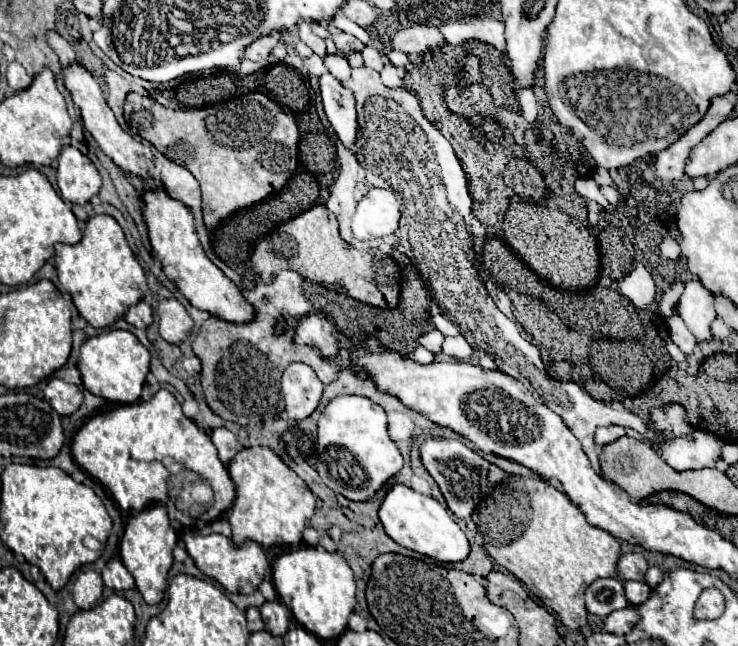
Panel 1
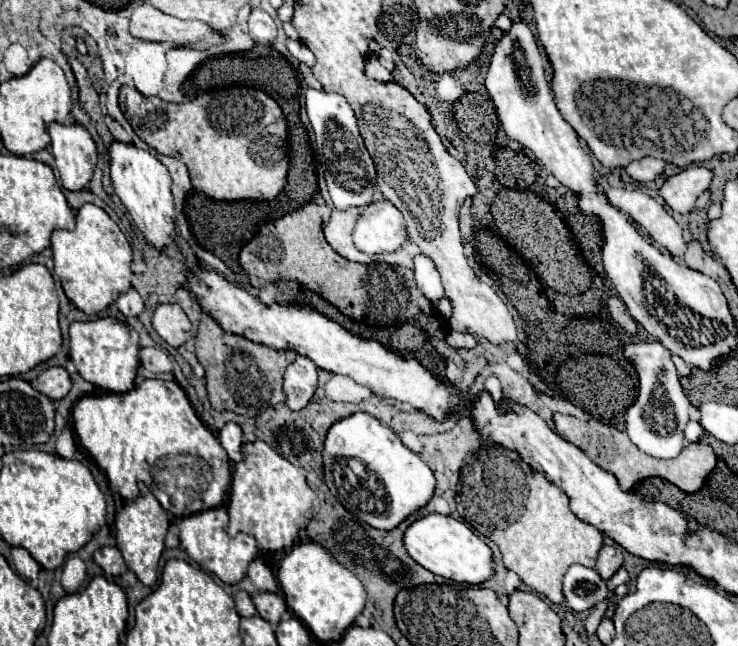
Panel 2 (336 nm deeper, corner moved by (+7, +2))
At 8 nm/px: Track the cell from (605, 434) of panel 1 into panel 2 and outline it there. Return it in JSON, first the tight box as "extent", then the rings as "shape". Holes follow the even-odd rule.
{"extent":[624,343,692,459],"shape":[[[632,343],[626,345],[624,357],[636,367],[640,377],[638,399],[626,413],[626,431],[632,443],[658,459],[674,459],[684,447],[684,427],[692,415],[692,403],[682,391],[680,377],[670,359],[670,351],[658,343]]]}

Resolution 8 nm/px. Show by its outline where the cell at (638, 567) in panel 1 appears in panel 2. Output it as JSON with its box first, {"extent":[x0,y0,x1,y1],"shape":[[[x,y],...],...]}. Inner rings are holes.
{"extent":[596,545,622,581],"shape":[[[604,545],[598,553],[598,559],[596,559],[596,571],[598,575],[608,581],[618,569],[622,567],[622,551],[618,547],[608,547]]]}

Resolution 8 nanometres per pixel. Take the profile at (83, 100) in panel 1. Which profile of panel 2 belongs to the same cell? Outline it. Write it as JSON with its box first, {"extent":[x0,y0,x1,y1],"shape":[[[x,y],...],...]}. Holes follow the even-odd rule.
{"extent":[110,141,175,251],"shape":[[[116,141],[110,147],[110,157],[112,157],[110,177],[112,177],[112,187],[114,187],[116,195],[120,197],[122,205],[128,209],[136,227],[146,237],[148,245],[162,251],[164,247],[168,247],[172,243],[172,235],[175,230],[172,179],[168,169],[148,151],[138,149],[134,145],[128,147],[128,145],[122,145]]]}

